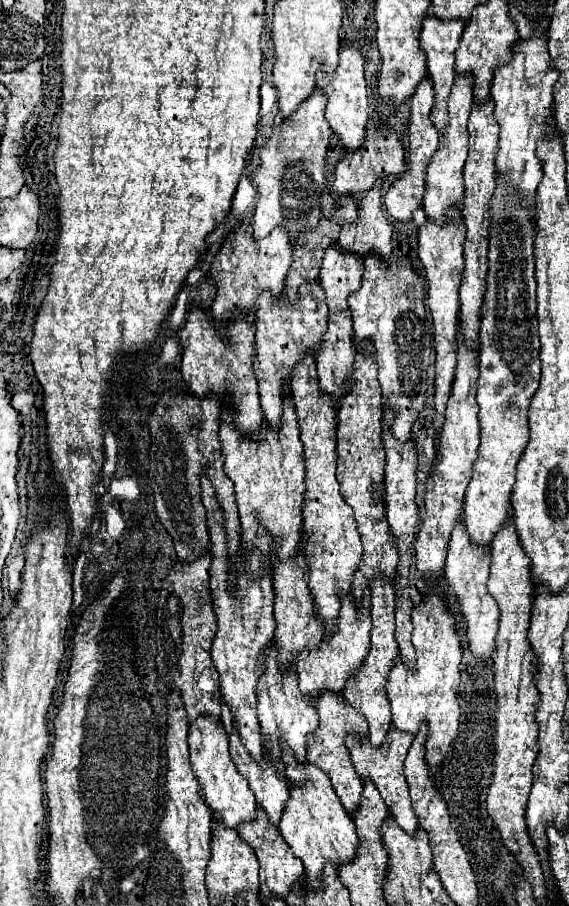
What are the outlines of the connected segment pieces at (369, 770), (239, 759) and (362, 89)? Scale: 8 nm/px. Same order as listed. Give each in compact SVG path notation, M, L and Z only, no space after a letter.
M391 729L389 731L389 735L387 735L387 739L385 739L385 743L381 747L373 747L369 743L369 739L365 739L365 741L359 741L359 739L353 739L353 737L347 739L347 747L349 747L351 761L353 761L353 767L355 767L357 777L363 783L365 781L373 781L373 785L381 793L381 797L383 797L383 801L385 801L391 817L409 835L417 833L417 817L415 817L415 813L411 809L409 789L407 789L407 781L405 781L405 775L403 775L403 763L405 763L407 751L411 747L411 741L413 741L413 735L401 733L397 729Z
M233 731L229 739L229 751L231 751L231 759L237 765L239 773L247 779L249 789L253 791L257 799L257 805L267 813L271 825L279 827L281 815L289 801L289 785L281 781L271 761L265 759L263 763L255 763L251 759L251 755L241 743L241 737L237 737L237 731Z
M341 45L339 51L339 65L335 69L335 75L327 87L323 87L323 93L327 95L327 109L325 117L333 129L333 133L341 139L343 149L357 151L365 143L367 133L367 119L369 119L369 97L367 97L367 85L363 77L363 55L359 53L357 45Z

